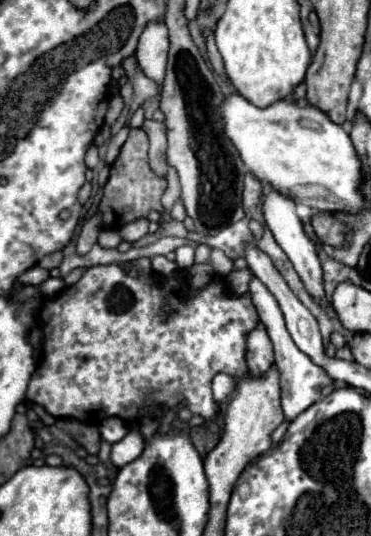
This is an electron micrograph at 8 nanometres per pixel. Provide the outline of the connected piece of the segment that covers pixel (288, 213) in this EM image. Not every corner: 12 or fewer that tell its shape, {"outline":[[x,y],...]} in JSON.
{"outline":[[265,189],[267,227],[313,301],[329,305],[317,245],[295,203]]}

